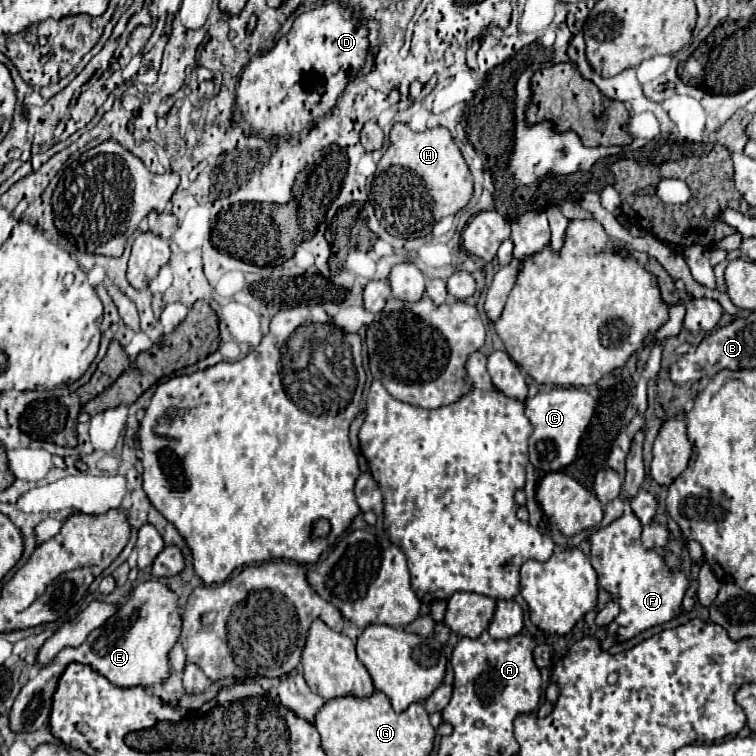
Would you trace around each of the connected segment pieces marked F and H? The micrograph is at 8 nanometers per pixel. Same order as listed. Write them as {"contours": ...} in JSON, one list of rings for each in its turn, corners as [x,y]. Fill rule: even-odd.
{"contours":[[[[624,511],[618,519],[614,519],[608,527],[602,527],[598,531],[594,531],[590,535],[590,563],[598,573],[598,585],[610,593],[612,599],[618,601],[620,605],[620,613],[614,617],[612,623],[608,623],[608,635],[616,639],[616,643],[628,641],[636,635],[640,635],[642,631],[654,627],[654,625],[662,625],[672,621],[674,617],[678,617],[684,609],[682,609],[682,599],[684,593],[688,589],[688,577],[678,571],[678,569],[670,569],[666,565],[666,561],[662,559],[662,555],[658,555],[656,551],[648,551],[644,549],[641,543],[642,525],[639,519],[632,511]]],[[[394,123],[390,131],[390,147],[378,161],[374,181],[368,191],[368,199],[376,211],[380,225],[394,237],[424,237],[432,225],[446,215],[458,213],[472,197],[472,175],[464,163],[464,157],[444,127],[426,129],[422,133],[410,131],[406,123]]]]}

